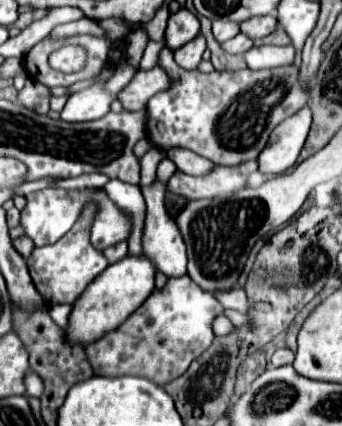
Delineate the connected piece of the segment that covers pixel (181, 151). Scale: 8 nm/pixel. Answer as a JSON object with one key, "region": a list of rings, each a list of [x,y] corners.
{"region":[[[171,148],[171,152],[167,152],[167,158],[171,158],[175,162],[179,172],[185,172],[191,176],[205,176],[215,168],[215,164],[211,164],[211,160],[201,158],[199,154],[189,152],[185,148]]]}

